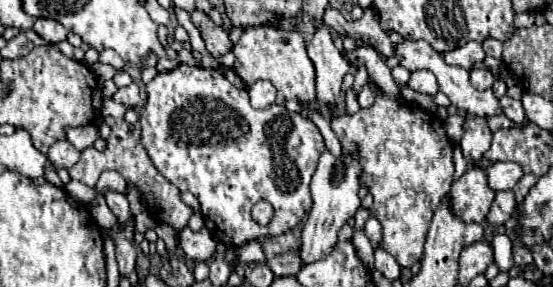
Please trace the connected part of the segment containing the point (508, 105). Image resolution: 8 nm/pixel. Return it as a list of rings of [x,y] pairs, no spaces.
[[[503,96],[501,98],[501,108],[503,108],[503,114],[507,118],[511,118],[513,122],[523,122],[525,120],[525,110],[523,110],[523,104],[519,100]]]

